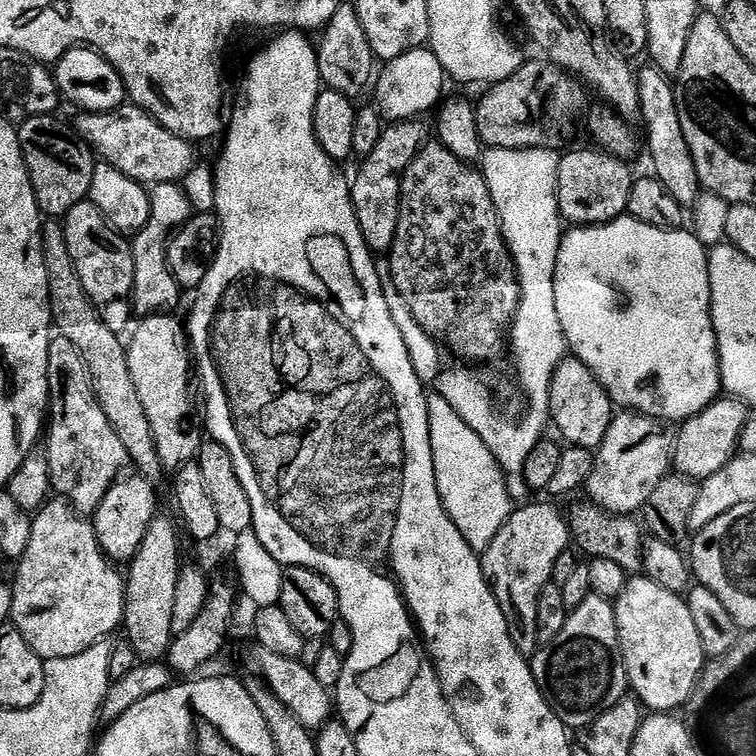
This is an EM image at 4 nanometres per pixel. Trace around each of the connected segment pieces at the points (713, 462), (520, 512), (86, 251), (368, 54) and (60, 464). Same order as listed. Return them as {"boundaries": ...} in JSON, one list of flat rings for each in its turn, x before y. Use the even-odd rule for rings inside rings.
{"boundaries":[[[717,398,706,410,691,416,679,425,680,433,674,436,674,468,681,476,688,476,697,482,709,480,722,466,731,462,737,455,742,434,750,408,743,400]],[[528,504,513,511,502,530,498,530,494,542,482,553,484,577,492,587,498,606,502,606,514,646,518,646,526,658,535,656,538,651,536,627,542,586,553,583,552,571,568,544,570,548,570,527,565,513,560,513,552,504]],[[91,199,71,208,67,216,63,217,62,227,70,256,88,296,93,304,103,306,100,308,100,317,110,326,110,330,118,334,124,334,124,331,127,333,134,320,134,308,124,299,128,300,133,295,136,270,136,259,129,237,123,232,117,232,104,217,102,210,92,204]],[[345,2,334,14,334,18,324,25,322,35,324,37,321,38,320,44,318,40,316,54,321,81,331,91,349,96,354,102,359,101,359,96,364,96,367,92,369,95,374,84,374,73,377,71,378,61,366,38,366,30,362,30,362,22,358,18,355,7],[372,71,374,71,373,76]],[[57,335,53,339,48,371,61,376,60,413,51,417,50,431,46,436,52,487,61,497,76,504,83,513,92,514,102,498,106,498,106,490,110,490,112,483,125,471,128,455,122,446,122,438,118,438,114,426,96,401,96,394,92,391,92,375,88,373,80,349,70,342,70,338]]]}

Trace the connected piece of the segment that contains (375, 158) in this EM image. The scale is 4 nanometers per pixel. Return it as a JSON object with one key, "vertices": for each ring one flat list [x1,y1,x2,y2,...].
{"vertices":[[427,119,398,120,385,127,382,138,378,138,378,146,363,157,360,169,356,172,356,181,351,181,352,205,360,222,360,229,366,238,368,247,373,253,387,253,391,249,394,238,398,234,398,218,400,217,400,191,404,181,404,171,414,162,414,158,424,149,430,140,430,124]]}

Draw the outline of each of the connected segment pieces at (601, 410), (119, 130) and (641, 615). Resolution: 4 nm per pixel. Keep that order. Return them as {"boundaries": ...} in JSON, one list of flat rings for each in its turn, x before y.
{"boundaries":[[[566,358,554,370,552,379,552,393,548,403,551,423,556,423,556,428,568,439,567,443,574,448,599,449,600,443,606,438,606,430,610,430,610,422,614,415,614,405,608,392,600,383,598,378,588,367,575,358]],[[125,102,121,108,116,108,112,112,84,114,80,124,78,123,78,131,92,145,97,157,103,163,112,164,118,170,122,170,122,174,134,178,145,186,174,184,183,181,198,164,198,158,192,153,193,145,189,141,185,140,183,136,174,134,166,126,162,126,147,110,131,102]],[[636,574,629,579,622,594,616,597,614,607,620,631,620,649,624,655,624,668,628,671,628,682,635,699,639,700,645,709,652,708,648,710,656,714,672,714,677,711,675,708,683,709,700,681,700,674,706,663,702,638,694,626,687,599,658,586,658,582,649,580,647,575]]]}

